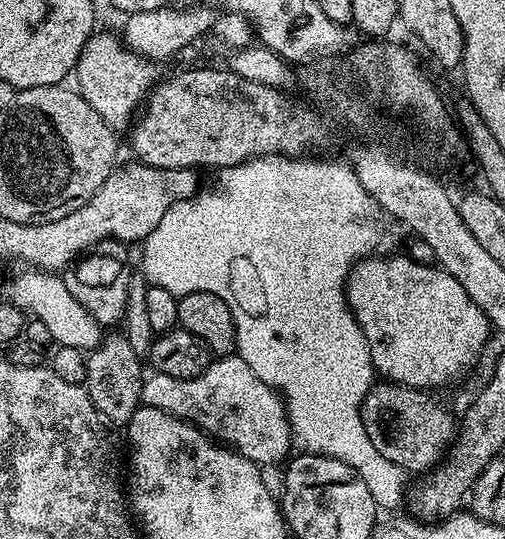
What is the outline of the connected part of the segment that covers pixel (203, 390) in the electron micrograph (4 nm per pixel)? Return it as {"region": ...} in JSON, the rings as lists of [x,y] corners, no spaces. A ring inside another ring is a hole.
{"region":[[[237,355],[211,360],[209,367],[192,379],[172,379],[172,375],[151,372],[142,382],[142,404],[168,411],[180,420],[198,426],[213,440],[233,449],[259,467],[281,466],[291,456],[290,416],[286,414],[286,402],[282,394],[268,387],[268,383],[256,379],[256,371],[252,371],[252,367],[248,367],[248,363]]]}

